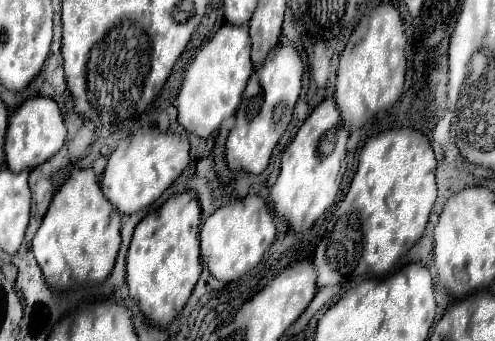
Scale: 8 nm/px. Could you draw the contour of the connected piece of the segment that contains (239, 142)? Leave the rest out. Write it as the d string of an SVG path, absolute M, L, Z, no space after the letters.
M282 39L282 43L274 47L274 51L270 51L270 59L266 59L262 67L254 69L254 75L250 77L250 83L242 97L242 105L236 113L236 125L226 139L226 163L230 169L260 175L268 167L270 155L292 119L300 89L302 59L292 43L288 39Z

